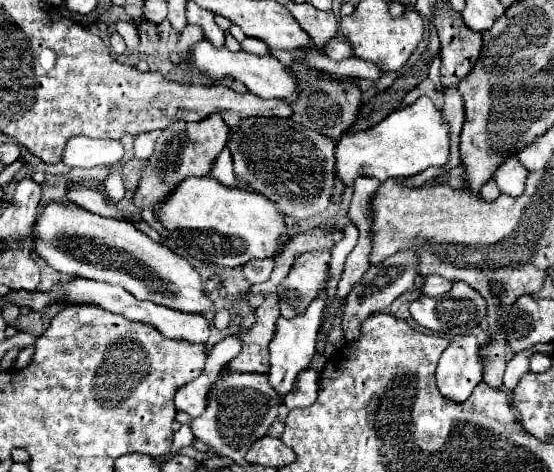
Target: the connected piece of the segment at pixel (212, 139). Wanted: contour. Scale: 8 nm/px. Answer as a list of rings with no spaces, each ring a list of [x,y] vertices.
[[[220,115],[206,117],[204,121],[174,121],[168,129],[158,137],[156,149],[148,159],[146,171],[138,183],[138,191],[134,195],[134,203],[138,209],[156,209],[160,201],[186,177],[204,177],[210,173],[216,157],[228,141],[228,127],[224,125]]]

